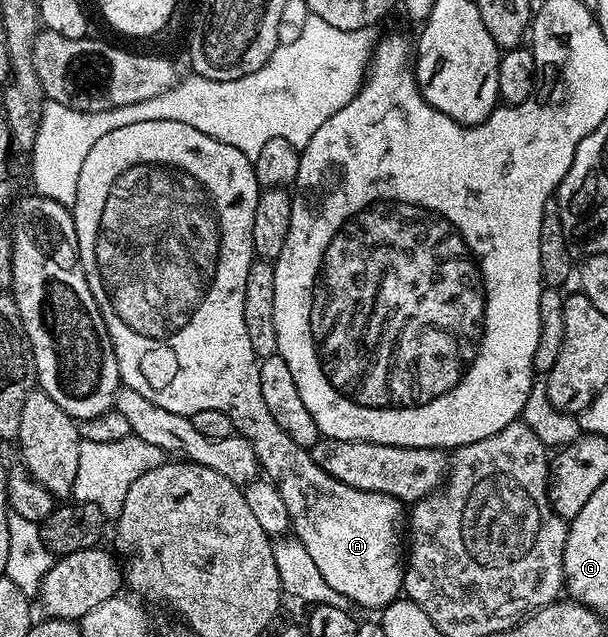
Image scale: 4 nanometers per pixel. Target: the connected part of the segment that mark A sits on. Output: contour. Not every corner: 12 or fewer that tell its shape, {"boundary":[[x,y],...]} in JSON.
{"boundary":[[186,126],[110,130],[70,206],[123,387],[222,410],[318,574],[404,586],[406,508],[262,402],[262,187]]}

